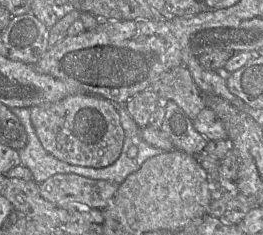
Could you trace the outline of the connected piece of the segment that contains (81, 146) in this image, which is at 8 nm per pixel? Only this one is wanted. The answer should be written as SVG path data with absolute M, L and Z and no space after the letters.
M80 93L60 101L30 107L32 123L43 148L57 159L72 165L106 168L121 155L125 133L118 106L94 94Z

